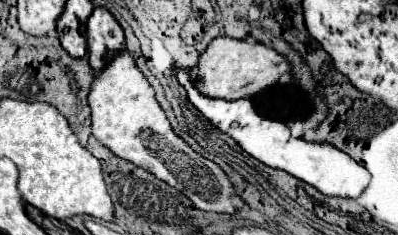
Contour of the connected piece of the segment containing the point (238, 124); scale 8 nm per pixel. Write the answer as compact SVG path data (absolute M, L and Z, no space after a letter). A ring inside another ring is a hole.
M181 69L177 71L177 79L179 83L185 87L189 101L223 133L231 135L251 157L255 157L257 161L273 167L273 169L283 169L291 175L295 175L297 179L317 187L321 193L325 193L327 197L349 197L349 199L357 199L359 195L363 195L363 191L369 185L369 171L357 163L355 159L351 159L347 153L343 153L341 149L337 149L331 143L315 143L315 141L305 141L303 137L293 137L289 127L281 121L275 119L267 119L261 117L253 103L249 99L235 99L235 101L223 101L223 99L211 99L201 95L195 87L193 87L193 79Z

